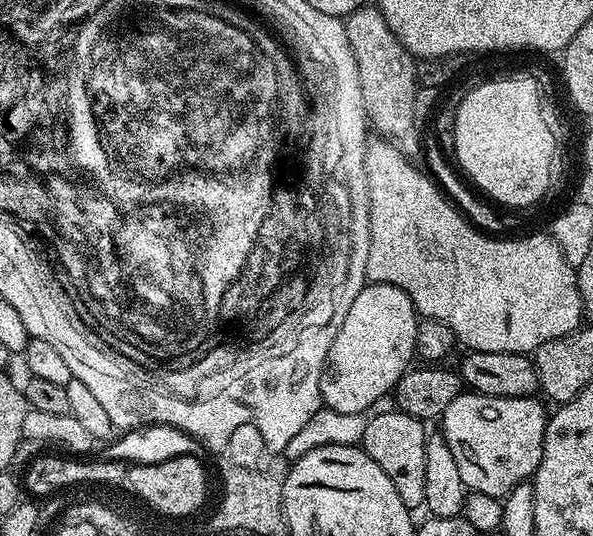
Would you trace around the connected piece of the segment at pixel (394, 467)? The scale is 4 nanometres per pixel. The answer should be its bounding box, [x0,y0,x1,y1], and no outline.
[361,410,428,509]

